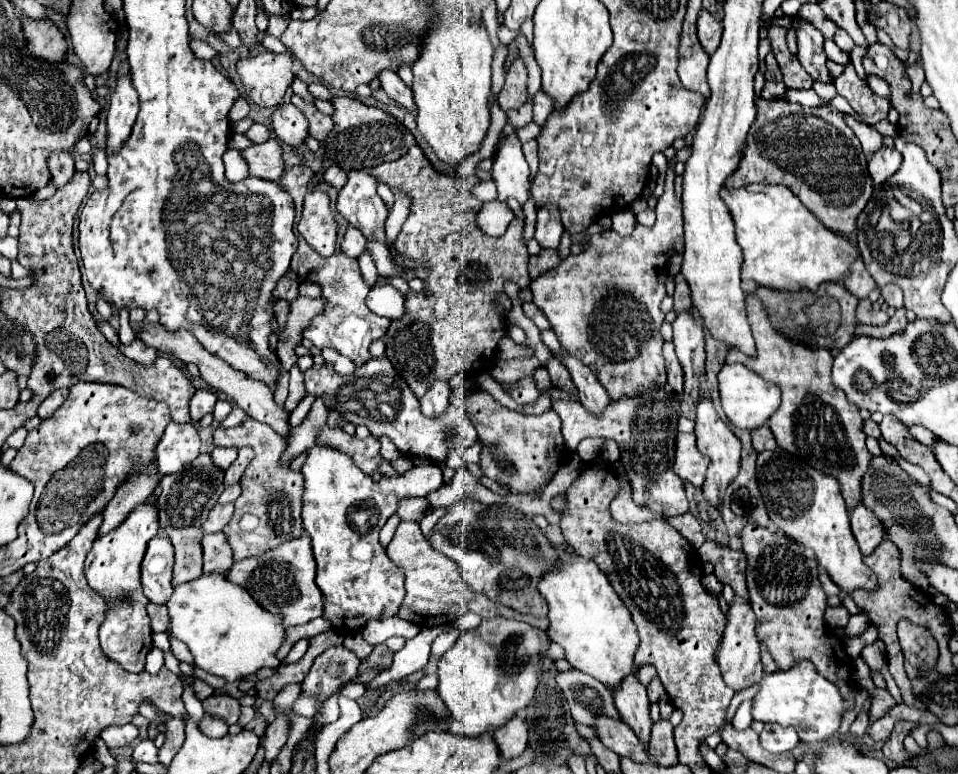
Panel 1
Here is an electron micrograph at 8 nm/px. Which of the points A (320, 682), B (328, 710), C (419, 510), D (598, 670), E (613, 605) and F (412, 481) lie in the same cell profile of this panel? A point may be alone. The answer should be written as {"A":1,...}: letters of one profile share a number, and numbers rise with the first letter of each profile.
{"A":1,"B":2,"C":3,"D":4,"E":4,"F":5}

